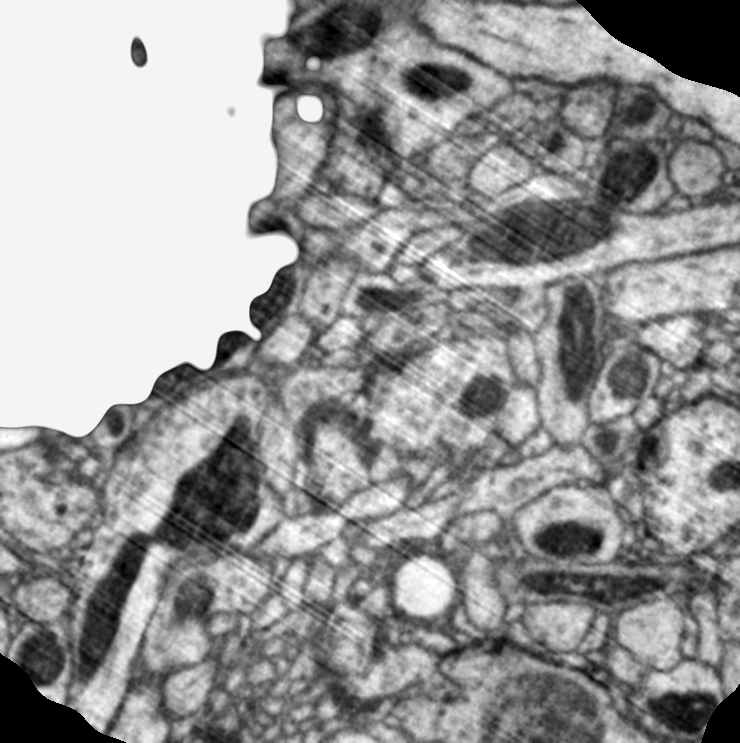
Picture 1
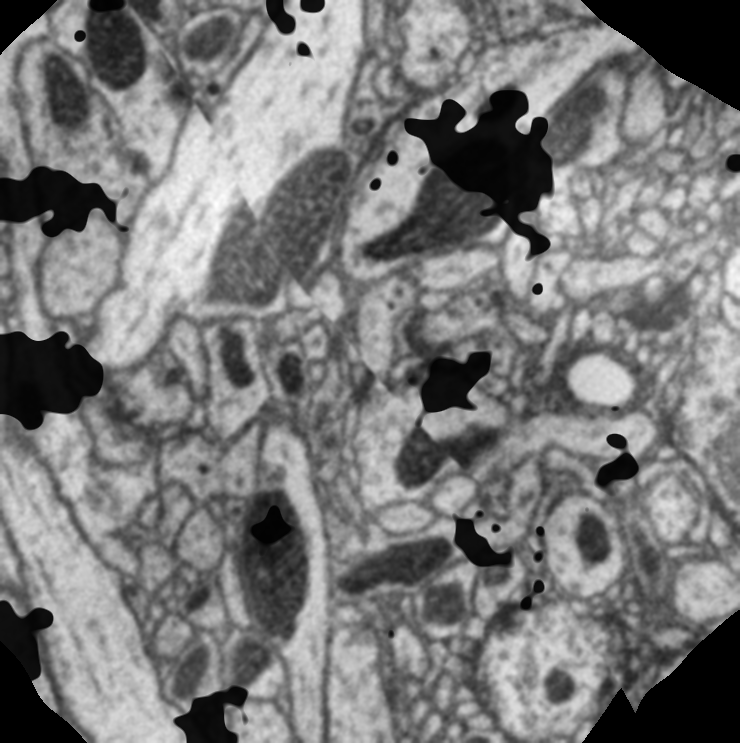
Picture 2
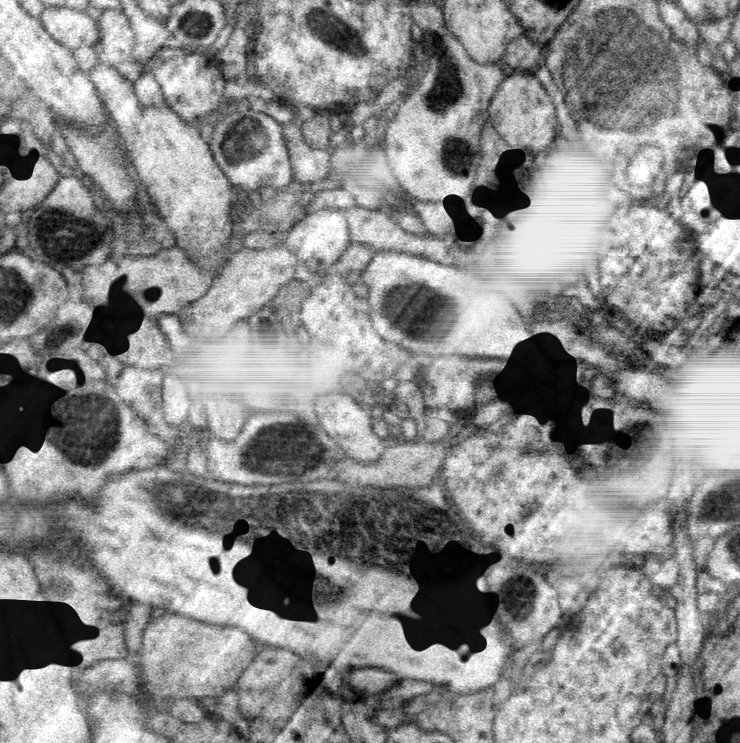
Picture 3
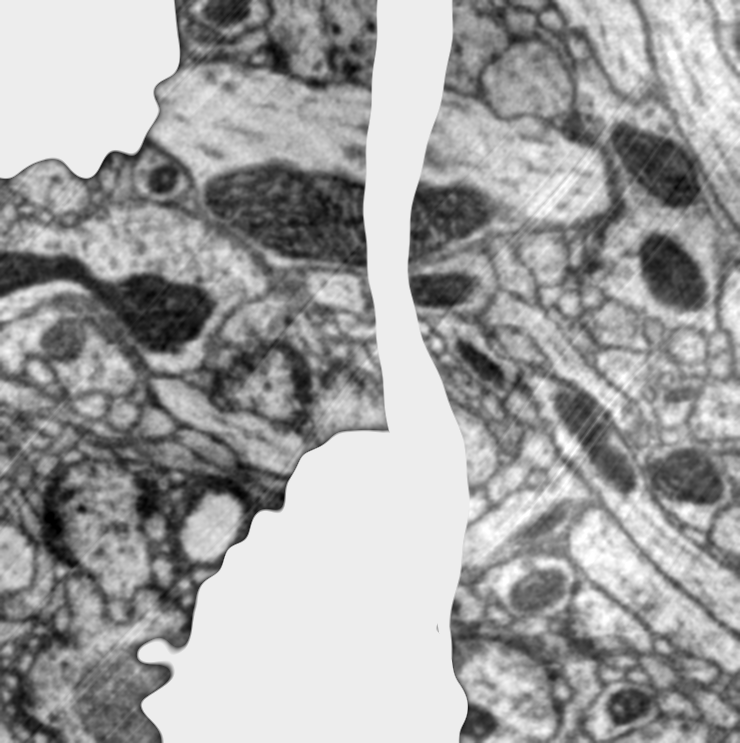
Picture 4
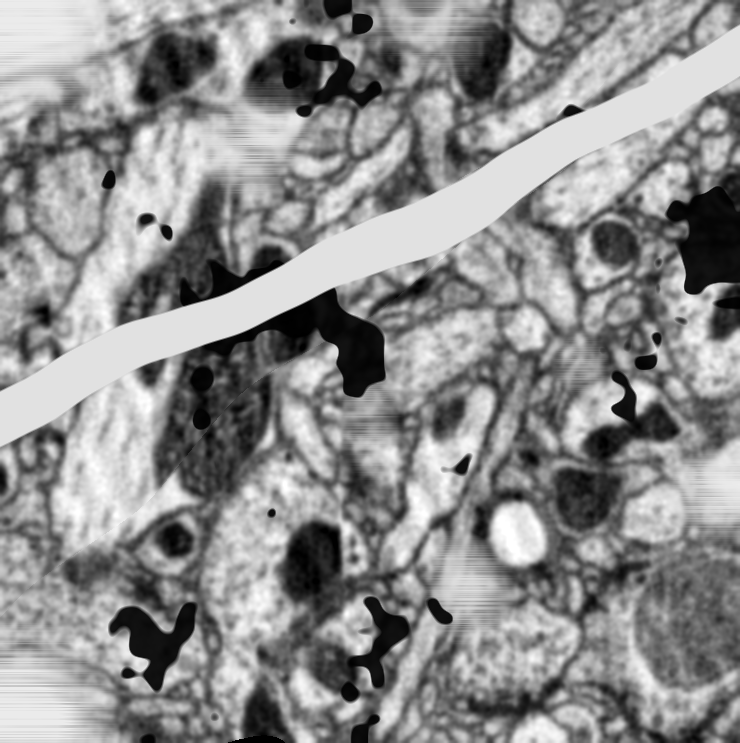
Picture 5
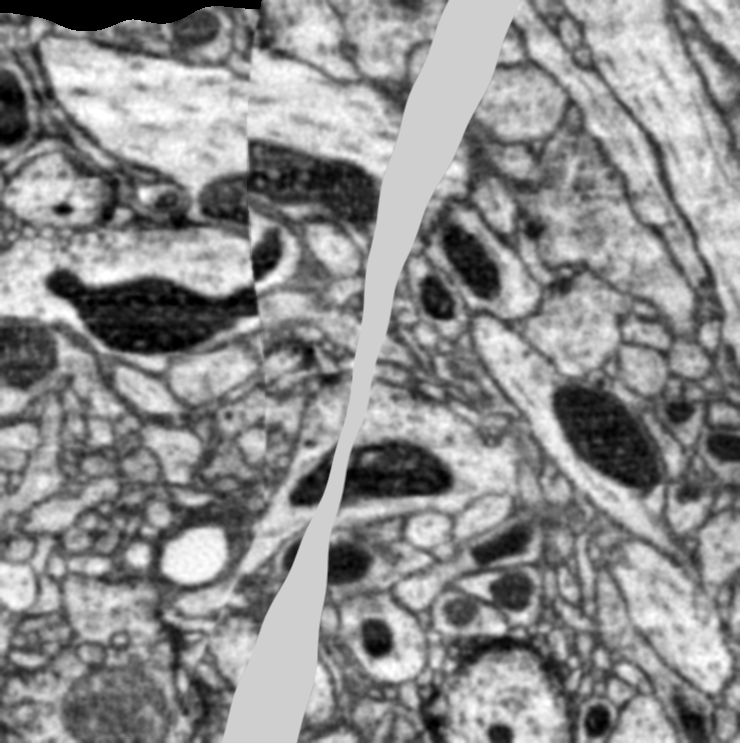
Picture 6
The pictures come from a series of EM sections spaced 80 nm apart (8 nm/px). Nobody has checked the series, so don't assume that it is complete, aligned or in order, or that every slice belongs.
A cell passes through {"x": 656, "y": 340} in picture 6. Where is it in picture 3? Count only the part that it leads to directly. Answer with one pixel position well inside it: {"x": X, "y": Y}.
{"x": 140, "y": 388}

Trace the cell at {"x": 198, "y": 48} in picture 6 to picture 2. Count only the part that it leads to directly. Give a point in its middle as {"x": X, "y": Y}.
{"x": 206, "y": 42}

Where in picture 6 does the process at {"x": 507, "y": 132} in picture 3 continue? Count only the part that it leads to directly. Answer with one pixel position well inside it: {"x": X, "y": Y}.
{"x": 242, "y": 657}

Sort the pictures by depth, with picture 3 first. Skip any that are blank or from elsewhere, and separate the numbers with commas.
3, 5, 4, 1, 2, 6

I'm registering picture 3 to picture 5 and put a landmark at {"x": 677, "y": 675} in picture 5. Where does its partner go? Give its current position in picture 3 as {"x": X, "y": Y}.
{"x": 671, "y": 92}

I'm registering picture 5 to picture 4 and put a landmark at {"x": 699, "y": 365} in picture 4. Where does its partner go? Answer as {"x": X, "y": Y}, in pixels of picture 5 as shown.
{"x": 375, "y": 48}

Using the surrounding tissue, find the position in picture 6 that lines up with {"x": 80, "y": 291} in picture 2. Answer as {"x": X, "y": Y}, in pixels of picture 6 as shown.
{"x": 536, "y": 110}

